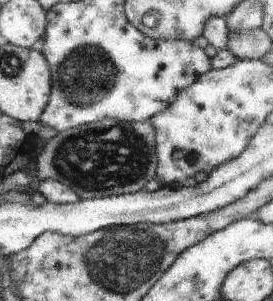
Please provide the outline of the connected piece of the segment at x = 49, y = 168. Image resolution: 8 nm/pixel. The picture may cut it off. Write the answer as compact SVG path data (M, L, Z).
M112 118L100 119L94 123L86 123L72 127L47 140L41 154L36 156L36 178L31 182L32 188L37 188L42 180L56 180L71 188L80 199L104 198L120 196L144 190L149 180L157 174L156 130L150 121L128 122Z

